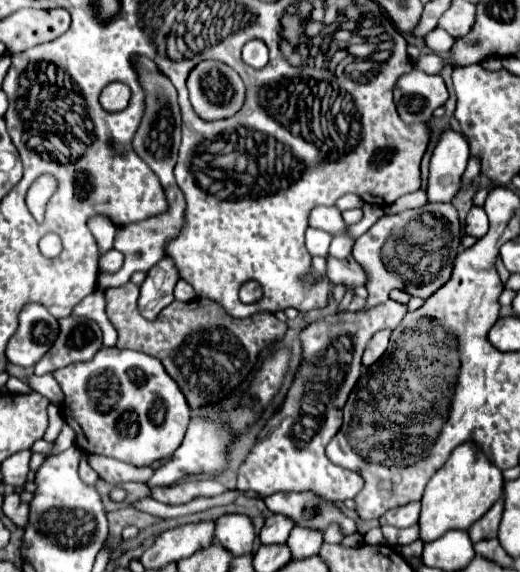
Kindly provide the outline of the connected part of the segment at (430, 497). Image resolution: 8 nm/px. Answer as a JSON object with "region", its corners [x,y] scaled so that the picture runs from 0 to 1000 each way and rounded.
{"region":[[[912,771],[881,778],[819,848],[808,897],[808,942],[827,949],[865,925],[904,925],[969,862],[965,823],[931,799]]]}

